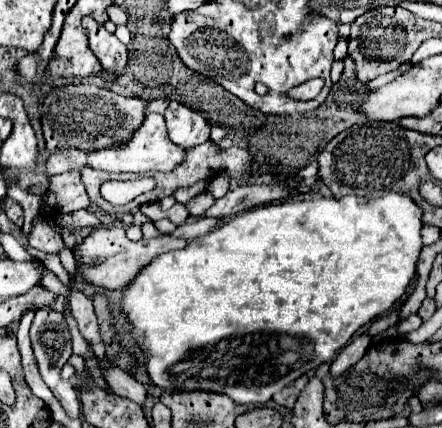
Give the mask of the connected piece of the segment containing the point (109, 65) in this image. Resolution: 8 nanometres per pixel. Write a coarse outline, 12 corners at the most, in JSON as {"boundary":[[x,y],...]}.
{"boundary":[[92,16],[82,20],[104,70],[124,74],[128,48]]}

